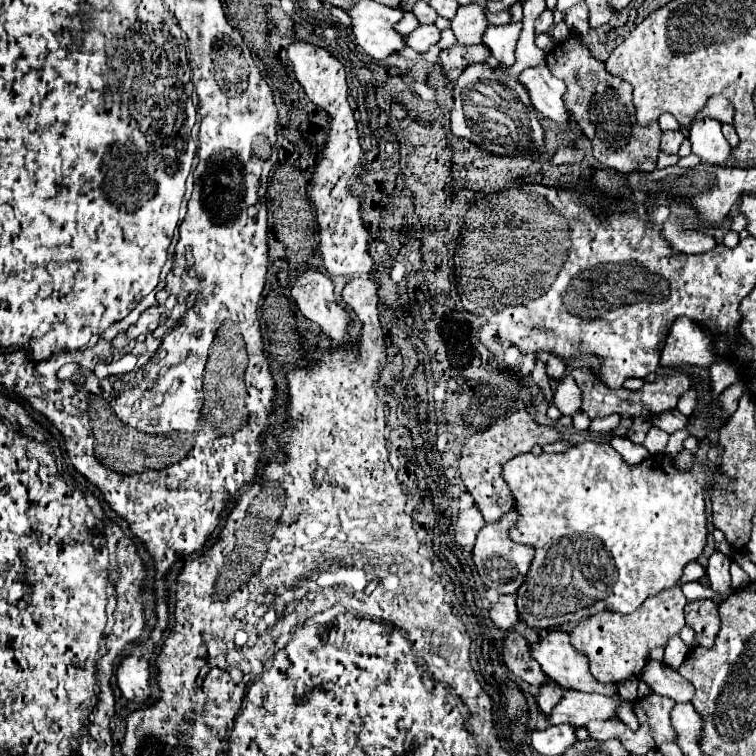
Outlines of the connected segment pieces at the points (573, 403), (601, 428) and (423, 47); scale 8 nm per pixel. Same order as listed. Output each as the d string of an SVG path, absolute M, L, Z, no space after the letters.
M571 375L566 376L558 382L554 392L553 403L557 405L562 415L574 415L581 409L581 391Z
M613 413L613 415L603 417L603 419L593 419L589 429L595 431L595 433L609 433L609 431L613 431L619 425L619 421L621 421L621 415Z
M419 25L413 33L405 37L407 45L419 53L427 53L431 45L435 45L441 39L441 31L435 25Z

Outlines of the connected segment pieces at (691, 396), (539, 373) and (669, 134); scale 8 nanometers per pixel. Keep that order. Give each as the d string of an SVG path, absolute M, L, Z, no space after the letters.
M695 388L689 389L679 399L677 410L685 416L690 416L698 404L697 390Z
M537 359L537 365L535 365L535 371L533 371L531 379L533 379L545 393L551 393L551 383L549 383L549 375L547 375L547 363L545 363L543 359Z
M665 131L663 137L661 137L661 149L665 153L677 153L681 141L683 141L683 133L681 131Z

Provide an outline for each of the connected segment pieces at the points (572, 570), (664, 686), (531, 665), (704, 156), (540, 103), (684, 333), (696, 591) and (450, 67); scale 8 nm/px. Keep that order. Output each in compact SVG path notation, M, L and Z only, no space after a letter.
M595 441L579 443L579 445L571 447L565 453L533 455L529 451L525 455L517 455L511 461L505 463L503 479L509 483L509 487L513 491L513 497L517 501L515 509L519 511L519 521L511 529L509 537L517 543L525 543L525 545L535 547L535 559L531 563L531 571L529 571L525 583L521 585L521 589L517 591L517 609L519 609L521 621L525 621L529 627L537 627L537 629L557 627L557 625L563 625L563 623L577 623L577 621L587 619L593 613L599 613L599 611L605 611L605 609L629 615L629 613L637 611L645 599L657 595L663 589L679 585L685 565L695 561L701 555L701 551L705 547L705 541L707 541L707 515L705 515L705 497L707 495L705 493L711 491L709 483L719 483L719 487L723 487L723 489L733 485L733 481L729 477L725 477L719 467L711 467L709 463L693 461L691 469L681 471L681 469L675 467L673 457L669 457L667 453L657 453L657 455L649 455L639 465L629 465L629 463L623 461L623 457L609 443L595 443Z
M649 659L645 665L645 671L641 673L639 679L649 683L653 693L665 695L665 697L673 699L675 703L689 703L695 693L693 685L687 679L683 679L677 671L665 667L661 661Z
M511 631L503 645L503 659L505 665L523 681L527 681L533 687L543 687L549 683L549 677L541 671L541 665L531 657L531 647L525 637L521 637L517 631Z
M705 117L701 121L695 121L689 129L689 139L693 145L693 153L703 161L711 165L721 165L729 153L731 145L721 133L721 121Z
M547 65L525 69L519 75L519 81L529 89L531 103L543 119L551 119L559 127L567 127L571 123L569 109L563 101L563 93L567 91L567 87L561 79L549 73Z
M677 317L669 329L665 347L661 351L661 365L709 367L713 365L713 361L715 361L713 341L689 317Z
M693 581L693 583L683 583L683 585L681 585L681 591L687 595L687 599L689 599L689 601L710 598L720 604L730 596L730 594L726 594L724 596L716 595L712 589L703 587L699 581Z
M483 43L471 47L453 45L449 49L443 49L439 59L443 61L445 77L449 81L455 81L461 75L461 71L465 71L465 67L473 63L485 63L489 59L489 47L483 47Z

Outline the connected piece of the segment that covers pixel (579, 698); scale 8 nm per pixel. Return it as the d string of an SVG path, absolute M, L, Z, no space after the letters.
M567 691L567 695L557 703L547 721L549 725L569 723L573 727L585 727L585 723L589 721L617 719L617 707L621 703L625 703L625 699L619 693L607 697L597 693Z

